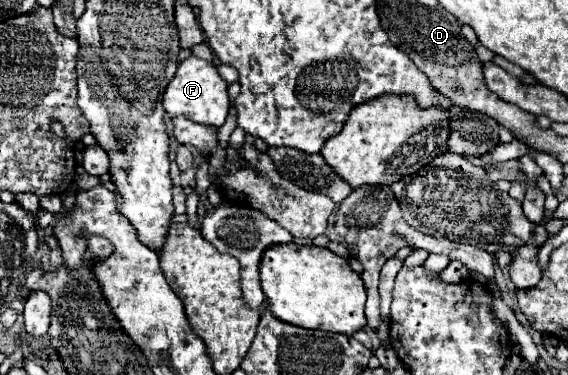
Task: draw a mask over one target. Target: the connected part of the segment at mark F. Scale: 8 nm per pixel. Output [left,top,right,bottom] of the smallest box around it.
[164,56,230,126]

